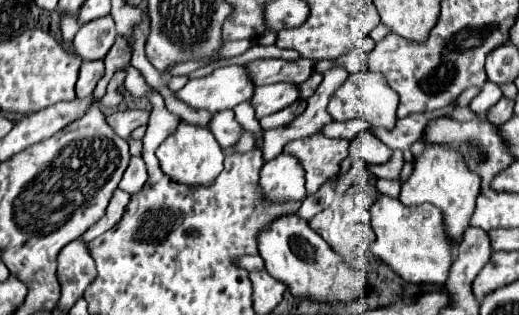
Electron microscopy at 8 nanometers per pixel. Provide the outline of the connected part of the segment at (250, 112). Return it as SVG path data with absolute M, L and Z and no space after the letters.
M243 102L237 105L233 111L235 113L235 118L243 127L243 129L251 131L255 134L255 147L257 149L261 149L264 130L261 128L259 121L255 117L255 111L253 107L249 104L249 102Z

